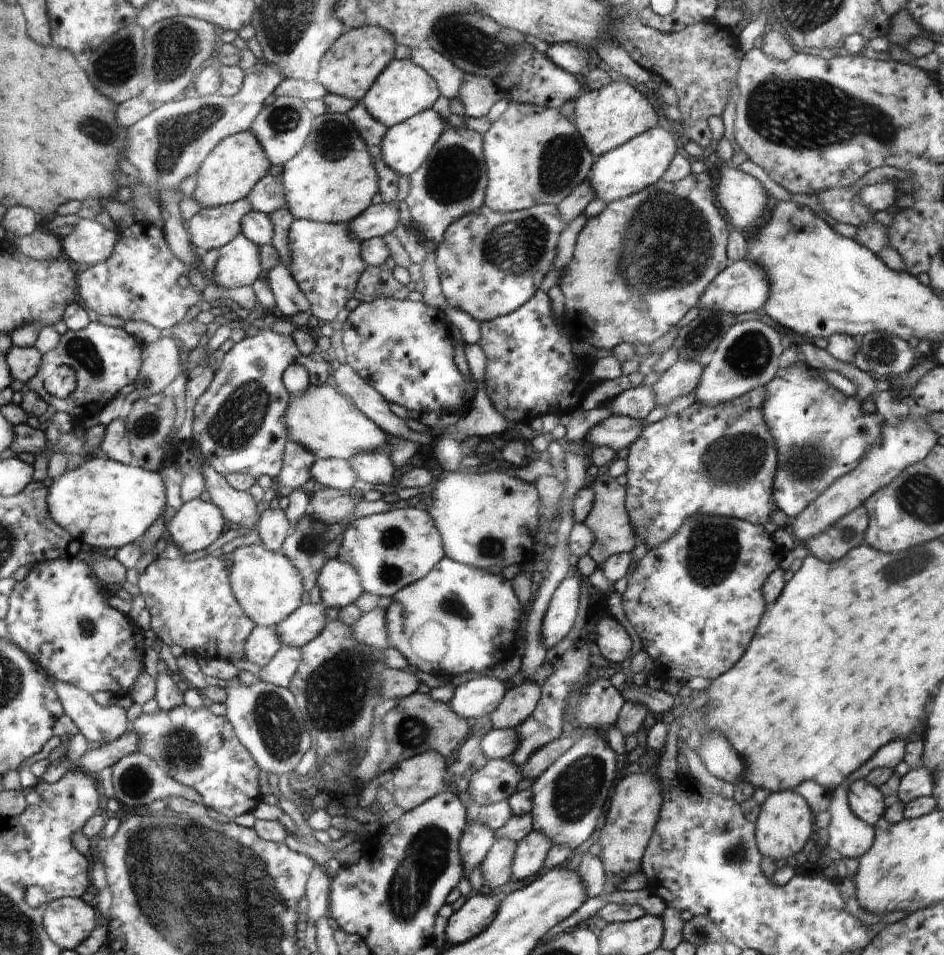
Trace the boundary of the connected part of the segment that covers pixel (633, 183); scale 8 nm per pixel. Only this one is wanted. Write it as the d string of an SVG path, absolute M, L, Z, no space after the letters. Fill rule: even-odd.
M658 126L645 133L640 133L632 140L625 142L624 145L603 154L598 157L589 178L596 196L608 204L656 184L657 181L664 178L673 158L678 155L676 149L672 135Z

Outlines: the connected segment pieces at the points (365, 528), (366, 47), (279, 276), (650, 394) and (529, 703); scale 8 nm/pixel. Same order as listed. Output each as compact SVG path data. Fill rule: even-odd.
M412 507L387 510L370 514L360 520L356 518L352 520L352 524L344 526L336 558L356 567L364 592L390 598L408 584L420 581L444 558L442 538L429 512Z
M366 25L348 29L337 38L336 44L325 54L315 81L322 85L328 93L340 95L356 102L361 101L378 75L395 58L396 45L394 35L382 27Z
M279 260L276 266L267 272L265 277L274 294L276 316L292 318L300 312L312 314L309 300L282 260Z
M642 384L625 390L609 404L608 408L612 415L645 420L656 406L658 406L656 387Z
M516 680L508 685L499 705L490 713L493 729L515 729L536 708L541 695L541 686L536 682Z

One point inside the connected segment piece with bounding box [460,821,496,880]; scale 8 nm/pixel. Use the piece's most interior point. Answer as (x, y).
(478, 838)

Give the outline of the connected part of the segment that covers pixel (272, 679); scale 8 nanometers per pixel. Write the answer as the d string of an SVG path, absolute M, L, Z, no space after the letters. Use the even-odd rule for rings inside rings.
M282 646L273 660L260 669L259 680L286 688L292 684L292 678L296 676L300 662L301 649Z

